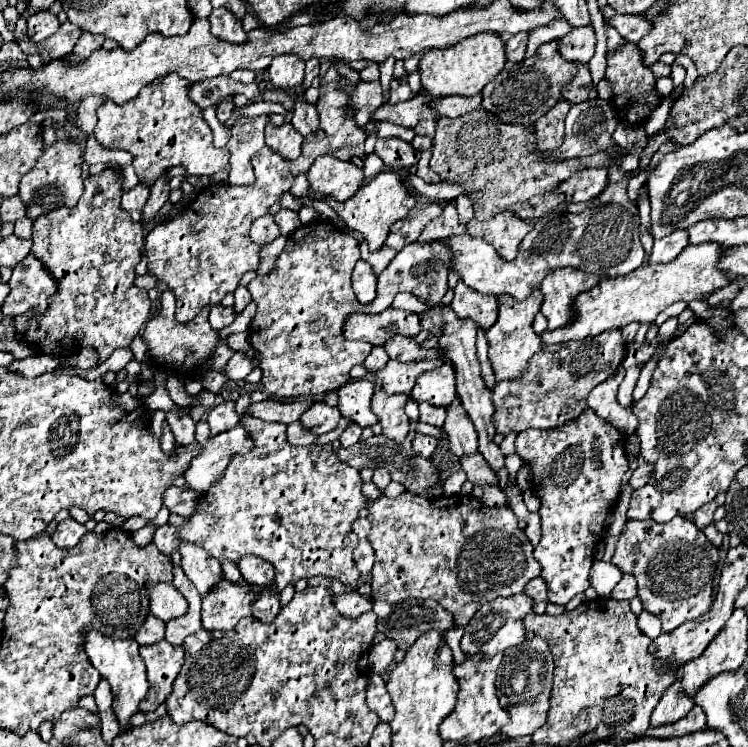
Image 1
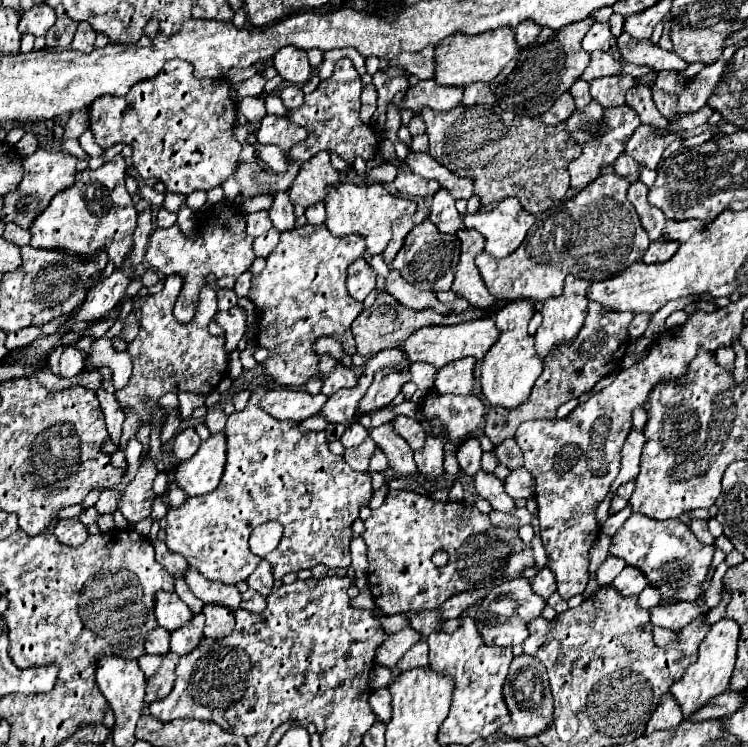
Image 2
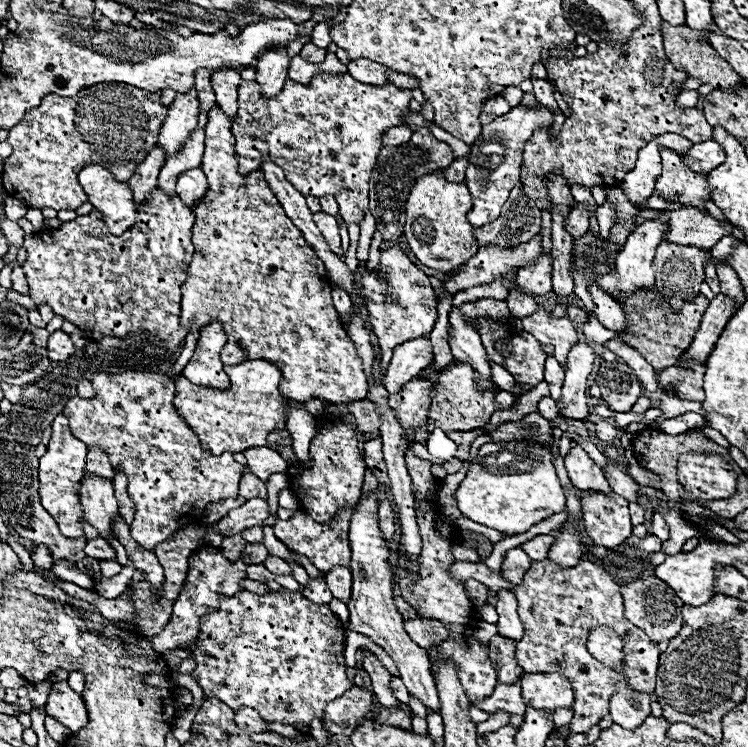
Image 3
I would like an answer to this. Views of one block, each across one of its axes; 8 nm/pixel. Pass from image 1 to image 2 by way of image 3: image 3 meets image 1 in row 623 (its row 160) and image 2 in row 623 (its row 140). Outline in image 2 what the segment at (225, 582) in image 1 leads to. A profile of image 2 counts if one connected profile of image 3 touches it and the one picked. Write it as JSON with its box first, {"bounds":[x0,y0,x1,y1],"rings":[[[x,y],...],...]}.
{"bounds":[202,604,234,638],"rings":[[[204,604],[202,614],[206,616],[206,638],[224,638],[234,630],[234,610],[220,604]]]}

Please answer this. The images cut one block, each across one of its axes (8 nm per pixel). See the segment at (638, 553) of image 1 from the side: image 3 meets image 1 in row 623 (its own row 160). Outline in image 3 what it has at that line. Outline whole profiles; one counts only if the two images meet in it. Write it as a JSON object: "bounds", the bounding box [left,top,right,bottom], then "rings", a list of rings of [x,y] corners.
{"bounds":[654,148,712,212],"rings":[[[670,148],[660,150],[660,156],[662,156],[662,174],[656,180],[654,192],[660,194],[666,202],[678,202],[682,208],[694,206],[706,212],[704,202],[712,200],[708,176],[692,172],[684,164],[684,158]]]}

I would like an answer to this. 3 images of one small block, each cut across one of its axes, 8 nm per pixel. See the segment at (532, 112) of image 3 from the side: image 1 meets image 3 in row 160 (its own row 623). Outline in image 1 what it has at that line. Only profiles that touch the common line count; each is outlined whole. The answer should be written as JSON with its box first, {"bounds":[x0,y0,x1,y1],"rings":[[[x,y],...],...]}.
{"bounds":[460,594,532,660],"rings":[[[516,594],[516,596],[508,596],[508,598],[498,598],[494,602],[484,604],[474,618],[470,620],[470,624],[464,628],[464,636],[460,642],[460,648],[466,656],[474,656],[474,654],[482,654],[486,660],[490,660],[492,656],[496,656],[498,652],[504,652],[510,646],[518,646],[526,640],[526,628],[522,624],[522,618],[532,612],[532,600],[526,594]]]}

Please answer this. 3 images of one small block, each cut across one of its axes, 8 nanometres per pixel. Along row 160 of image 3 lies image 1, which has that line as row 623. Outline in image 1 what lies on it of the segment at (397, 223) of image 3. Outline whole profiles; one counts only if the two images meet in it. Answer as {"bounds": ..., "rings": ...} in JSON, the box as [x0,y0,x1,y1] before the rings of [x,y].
{"bounds":[374,600,452,650],"rings":[[[400,600],[394,604],[374,602],[378,616],[378,632],[394,640],[400,650],[408,650],[426,630],[438,628],[446,632],[452,628],[452,614],[448,614],[434,600]]]}

